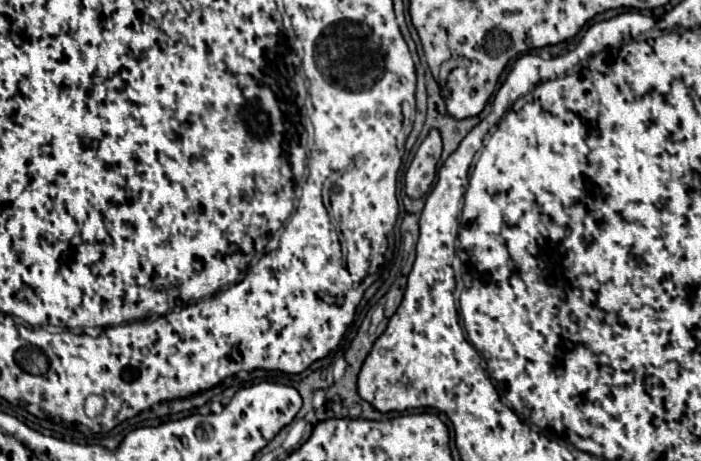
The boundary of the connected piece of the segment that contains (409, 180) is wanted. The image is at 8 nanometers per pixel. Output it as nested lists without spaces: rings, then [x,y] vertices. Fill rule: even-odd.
[[[432,135],[422,141],[422,145],[418,147],[410,163],[410,169],[406,171],[406,195],[408,197],[418,199],[428,191],[436,175],[436,163],[440,159],[440,153],[442,153],[440,137]]]

